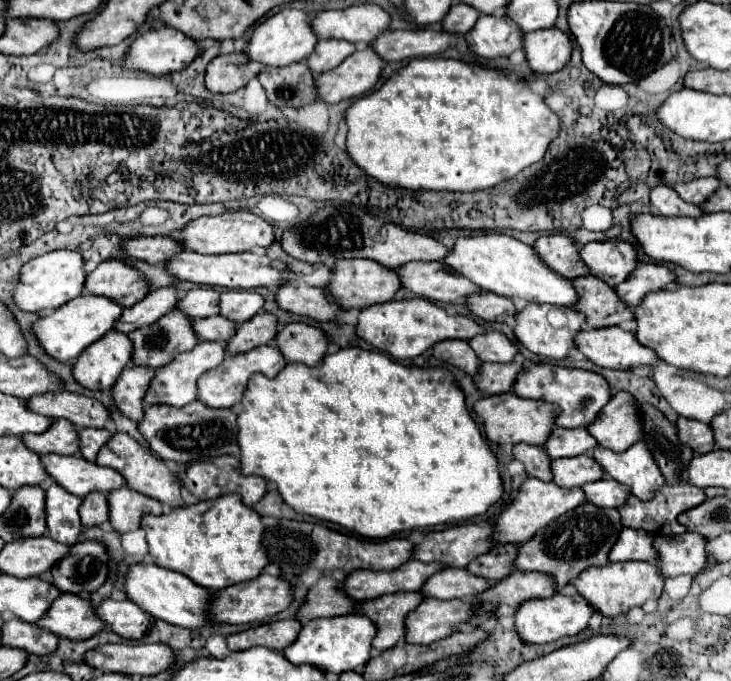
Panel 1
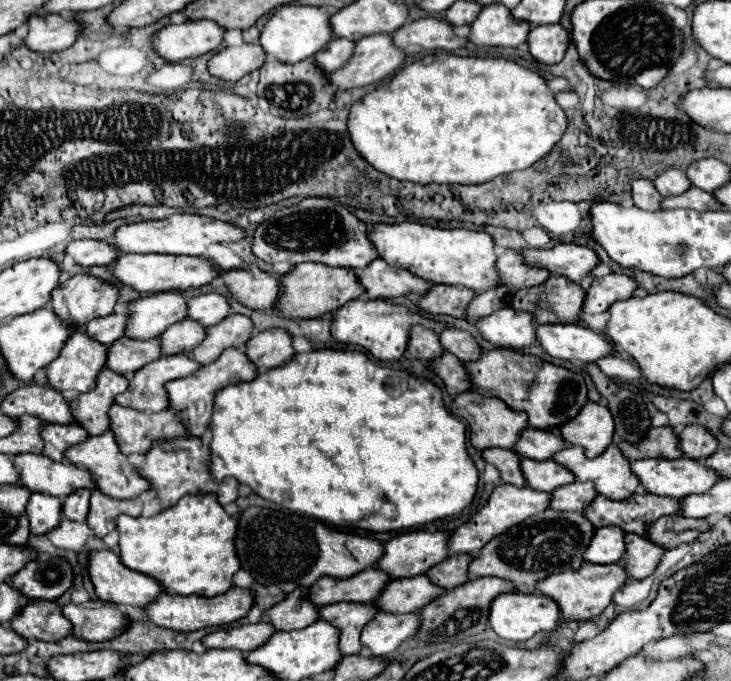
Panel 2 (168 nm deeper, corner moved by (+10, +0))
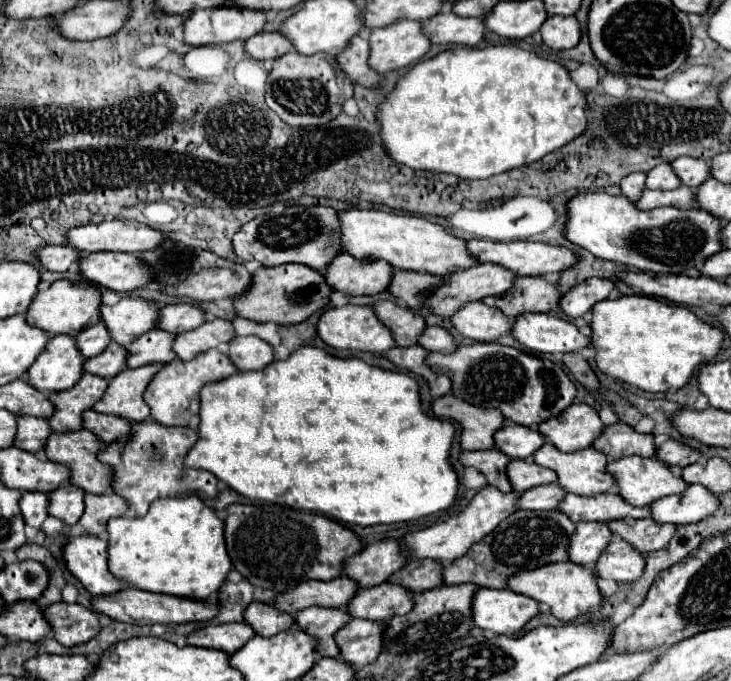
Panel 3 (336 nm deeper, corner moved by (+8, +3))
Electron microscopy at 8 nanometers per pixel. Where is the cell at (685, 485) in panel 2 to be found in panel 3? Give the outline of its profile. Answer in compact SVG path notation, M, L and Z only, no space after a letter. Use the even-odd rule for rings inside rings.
M641 456L621 458L621 460L615 460L615 462L609 462L607 472L611 476L615 476L617 494L625 502L629 502L631 506L649 506L651 502L655 502L655 500L659 500L663 496L679 494L679 492L683 492L687 488L687 482L683 482L681 474L677 474L673 468L659 462L657 458L641 458Z

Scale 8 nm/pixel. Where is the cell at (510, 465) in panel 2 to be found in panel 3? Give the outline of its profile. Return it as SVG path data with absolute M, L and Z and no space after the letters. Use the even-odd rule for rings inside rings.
M491 448L491 450L481 450L481 452L461 452L459 454L459 462L463 466L473 466L475 470L479 470L485 478L487 478L487 484L495 486L497 490L501 492L511 492L511 482L507 480L505 476L505 466L509 462L509 458L499 452L497 448Z

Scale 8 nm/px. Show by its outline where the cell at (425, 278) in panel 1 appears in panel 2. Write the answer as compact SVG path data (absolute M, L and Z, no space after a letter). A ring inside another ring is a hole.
M375 259L369 267L359 271L359 281L371 299L393 299L399 295L411 295L419 299L429 293L429 287L433 287L429 281L423 281L415 273L393 267L383 259Z

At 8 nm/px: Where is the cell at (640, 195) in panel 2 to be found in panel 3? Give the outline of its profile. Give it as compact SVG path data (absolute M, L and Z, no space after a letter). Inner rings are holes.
M643 172L627 174L627 176L621 180L619 188L621 188L621 194L627 196L631 202L639 200L639 196L641 196L641 192L643 192L643 188L645 188L645 174L643 174Z

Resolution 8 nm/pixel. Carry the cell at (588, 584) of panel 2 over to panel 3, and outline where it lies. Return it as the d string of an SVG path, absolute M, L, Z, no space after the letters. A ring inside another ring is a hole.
M559 562L559 564L545 564L543 568L527 570L527 572L515 572L511 580L507 580L507 588L529 596L537 602L543 602L549 606L551 614L561 622L571 622L577 616L583 616L589 610L597 610L601 604L601 594L595 584L595 572L591 568L571 564L571 562Z

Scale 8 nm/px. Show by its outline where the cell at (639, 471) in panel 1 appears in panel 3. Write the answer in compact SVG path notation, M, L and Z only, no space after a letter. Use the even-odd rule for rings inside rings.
M545 442L535 454L533 462L551 468L563 488L607 488L607 490L567 490L569 494L593 496L595 492L613 492L615 480L605 472L607 456L595 448L563 454L551 442Z

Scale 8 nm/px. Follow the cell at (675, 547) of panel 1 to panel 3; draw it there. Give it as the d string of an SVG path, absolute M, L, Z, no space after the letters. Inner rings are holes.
M613 536L611 544L603 550L603 556L595 562L597 578L615 582L635 582L643 574L643 554L639 554L631 544L617 540Z

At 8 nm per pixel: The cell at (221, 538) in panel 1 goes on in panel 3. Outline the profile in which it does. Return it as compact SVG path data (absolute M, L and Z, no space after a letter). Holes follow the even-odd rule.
M197 496L155 500L143 518L111 518L107 522L107 560L111 574L139 590L205 600L219 590L231 560L225 550L223 520Z

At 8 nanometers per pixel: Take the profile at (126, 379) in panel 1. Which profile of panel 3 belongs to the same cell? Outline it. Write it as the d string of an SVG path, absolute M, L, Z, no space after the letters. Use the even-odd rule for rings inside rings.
M83 374L83 378L69 390L51 392L49 400L55 408L53 416L47 420L53 432L75 432L81 430L81 414L89 410L107 390L109 380L93 374Z

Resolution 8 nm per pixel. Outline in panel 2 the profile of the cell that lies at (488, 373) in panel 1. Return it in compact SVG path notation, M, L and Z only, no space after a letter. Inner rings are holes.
M443 353L439 359L433 359L431 363L427 363L445 383L447 391L451 393L451 397L465 393L471 389L471 379L469 373L465 371L465 365L461 359L457 359L451 353Z

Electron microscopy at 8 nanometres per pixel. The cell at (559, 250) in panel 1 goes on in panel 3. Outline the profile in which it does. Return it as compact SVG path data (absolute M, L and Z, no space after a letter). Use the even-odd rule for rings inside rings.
M479 264L479 266L471 266L467 270L455 270L449 278L443 280L443 284L439 288L435 288L435 292L431 292L431 296L427 296L425 308L429 308L437 316L447 316L447 314L453 314L455 310L459 310L459 306L463 306L465 302L473 302L473 300L481 300L485 296L497 296L497 294L507 292L507 288L513 286L515 278L517 278L517 274L505 270L503 266L497 266L497 264Z

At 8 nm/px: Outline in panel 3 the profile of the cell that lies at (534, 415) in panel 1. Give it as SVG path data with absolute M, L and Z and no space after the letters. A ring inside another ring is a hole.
M453 394L435 398L431 412L441 420L453 420L461 426L459 444L463 450L491 450L493 434L505 424L505 418L499 410L477 408L473 404L457 400Z

